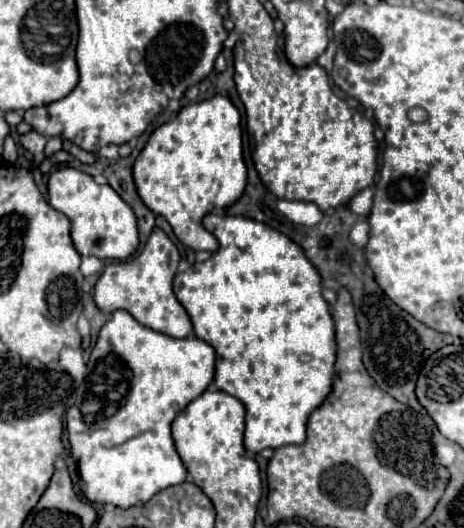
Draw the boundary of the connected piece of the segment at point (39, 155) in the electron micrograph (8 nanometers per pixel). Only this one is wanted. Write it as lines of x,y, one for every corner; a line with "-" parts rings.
29,131
29,133
25,133
25,135
19,137
19,143
21,143
27,151
33,153
34,158
29,167
29,171
33,172
40,165
41,161
43,161
43,149
45,149
47,139
45,139
43,135
35,133
35,131

